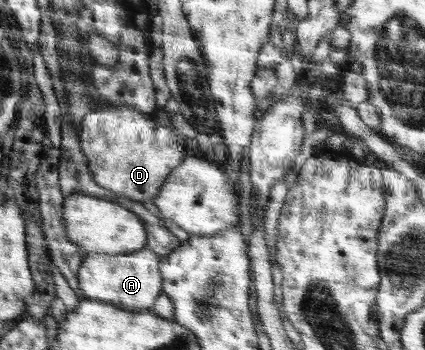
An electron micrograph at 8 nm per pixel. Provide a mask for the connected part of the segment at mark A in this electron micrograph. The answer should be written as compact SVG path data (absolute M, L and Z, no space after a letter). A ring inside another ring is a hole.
M147 247L124 255L108 255L88 252L81 259L77 279L79 289L86 299L99 300L120 306L132 312L140 312L155 306L163 292L163 275L159 254Z

